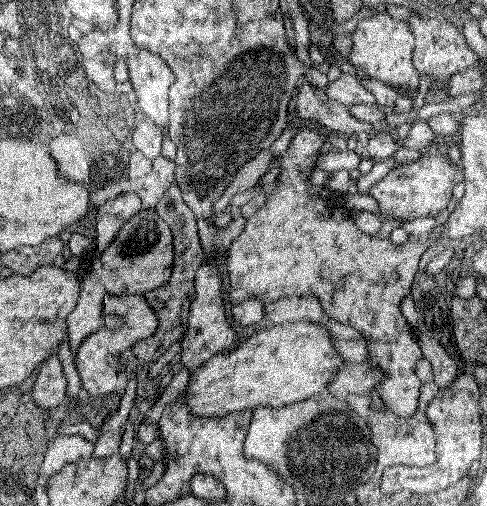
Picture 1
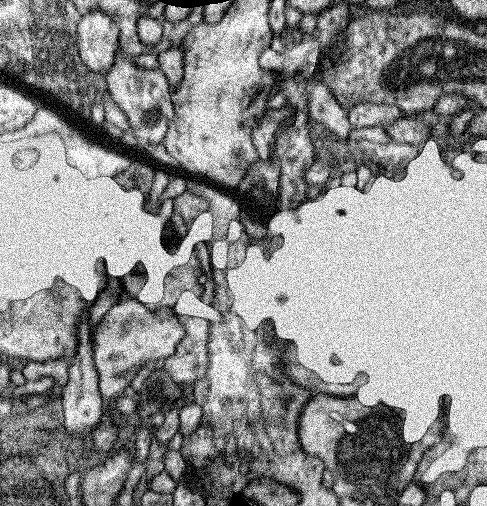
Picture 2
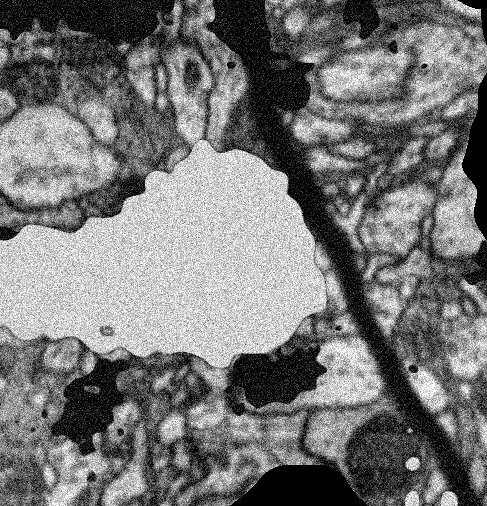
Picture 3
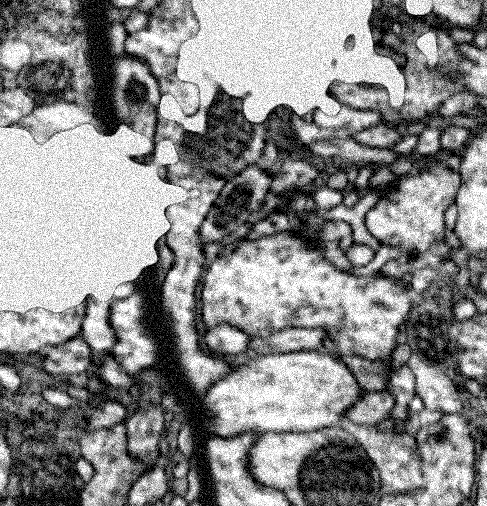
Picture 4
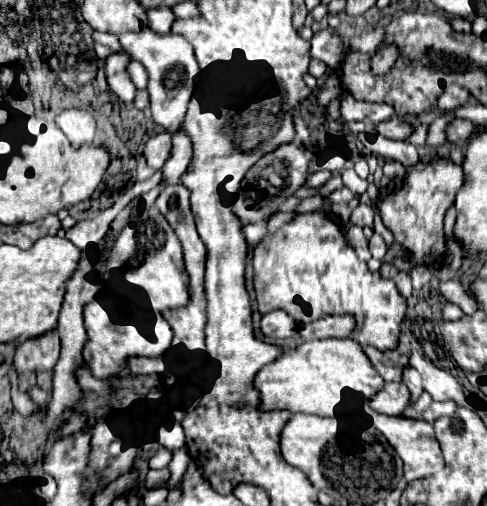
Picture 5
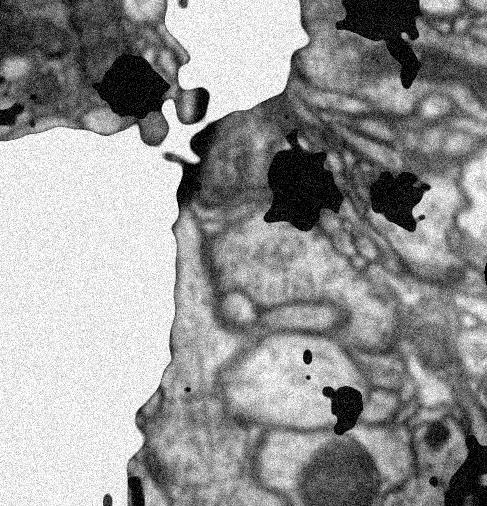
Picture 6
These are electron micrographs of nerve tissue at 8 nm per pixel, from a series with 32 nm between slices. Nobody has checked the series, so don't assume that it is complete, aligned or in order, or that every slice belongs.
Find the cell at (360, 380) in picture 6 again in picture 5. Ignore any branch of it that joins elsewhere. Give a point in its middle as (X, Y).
(335, 377)

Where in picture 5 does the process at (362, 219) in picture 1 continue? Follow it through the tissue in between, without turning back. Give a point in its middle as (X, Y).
(378, 248)

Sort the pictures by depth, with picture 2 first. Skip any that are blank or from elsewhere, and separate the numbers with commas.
2, 6, 5, 4, 3, 1

